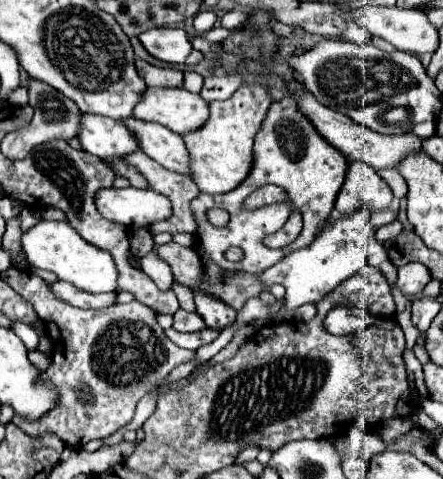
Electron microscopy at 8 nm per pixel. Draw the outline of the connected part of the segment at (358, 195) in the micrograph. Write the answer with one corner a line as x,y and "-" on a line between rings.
354,161
348,165
346,179
342,189
338,191
334,209
340,215
344,215
352,213
352,209
358,209
364,203
370,203
372,211
380,211
390,201
392,201
392,191
380,179
380,175
364,161

